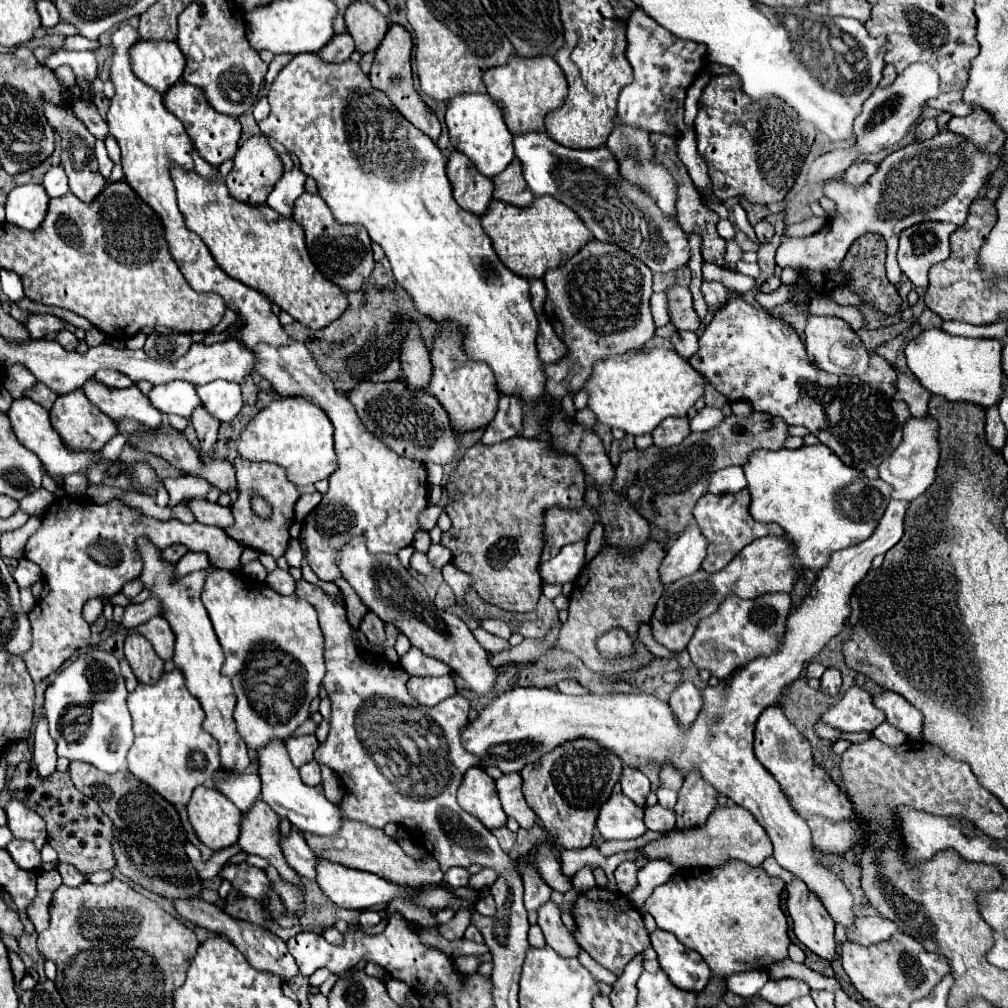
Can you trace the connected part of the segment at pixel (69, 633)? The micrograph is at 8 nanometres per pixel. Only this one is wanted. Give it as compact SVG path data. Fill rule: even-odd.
M71 496L57 498L47 508L39 530L27 540L25 546L25 558L41 568L43 578L51 586L49 596L39 600L29 612L33 648L23 654L23 660L33 682L41 682L49 674L57 672L77 650L89 646L91 630L81 616L81 608L89 598L113 596L121 592L125 582L141 574L143 562L137 550L137 538L141 536L149 538L149 542L153 542L153 546L159 550L173 544L183 544L189 550L207 552L213 566L227 570L239 568L239 556L243 552L243 546L227 538L221 528L203 526L199 522L161 522L123 504L119 498L113 498L103 506L81 504L71 500Z

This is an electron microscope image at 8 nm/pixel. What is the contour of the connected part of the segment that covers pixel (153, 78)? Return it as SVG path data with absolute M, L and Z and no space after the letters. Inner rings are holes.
M137 40L129 48L129 56L135 76L161 94L165 94L177 80L181 80L185 56L175 42Z

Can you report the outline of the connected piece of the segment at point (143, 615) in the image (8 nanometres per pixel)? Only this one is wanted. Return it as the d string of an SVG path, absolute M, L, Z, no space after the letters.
M149 598L141 604L131 604L125 608L125 616L123 616L123 628L135 628L143 622L147 622L149 618L153 616L163 616L163 610L161 610L161 602L155 600L155 598Z

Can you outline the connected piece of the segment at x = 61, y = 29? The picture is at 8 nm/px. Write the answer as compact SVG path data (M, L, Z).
M60 21L59 24L57 24L57 26L54 26L53 28L41 27L41 30L48 35L64 35L64 36L78 35L78 30L72 24L63 21Z

